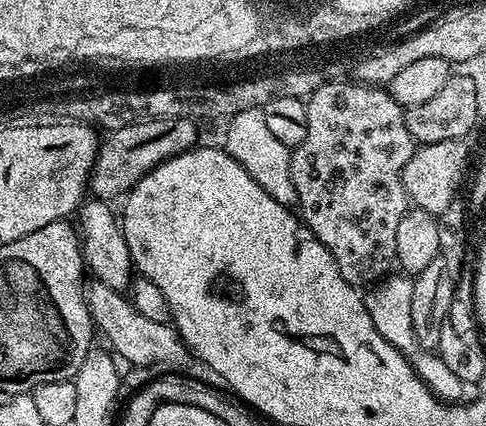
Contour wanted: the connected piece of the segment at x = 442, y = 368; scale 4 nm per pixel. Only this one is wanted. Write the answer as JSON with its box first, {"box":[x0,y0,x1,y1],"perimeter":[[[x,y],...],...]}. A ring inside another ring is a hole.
{"box":[363,274,467,402],"perimeter":[[[405,274],[393,275],[386,275],[380,282],[372,285],[363,296],[365,309],[367,314],[371,314],[371,322],[375,326],[375,330],[379,330],[379,334],[383,338],[387,338],[387,342],[391,342],[391,346],[408,354],[409,363],[419,374],[419,378],[437,395],[438,400],[442,402],[460,401],[464,397],[461,395],[467,392],[464,382],[447,367],[447,362],[443,362],[443,358],[438,356],[436,351],[418,350],[419,345],[415,338],[415,330],[411,324],[413,280]]]}

